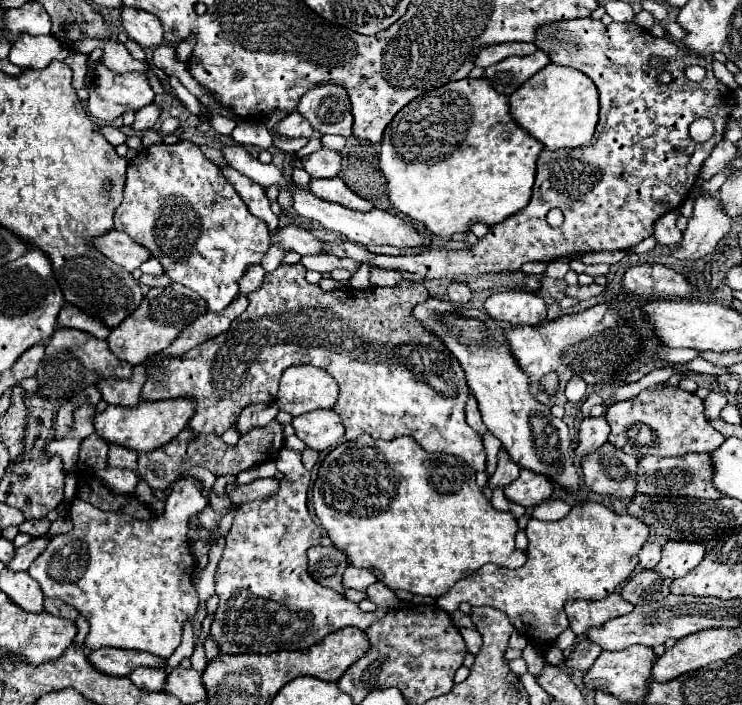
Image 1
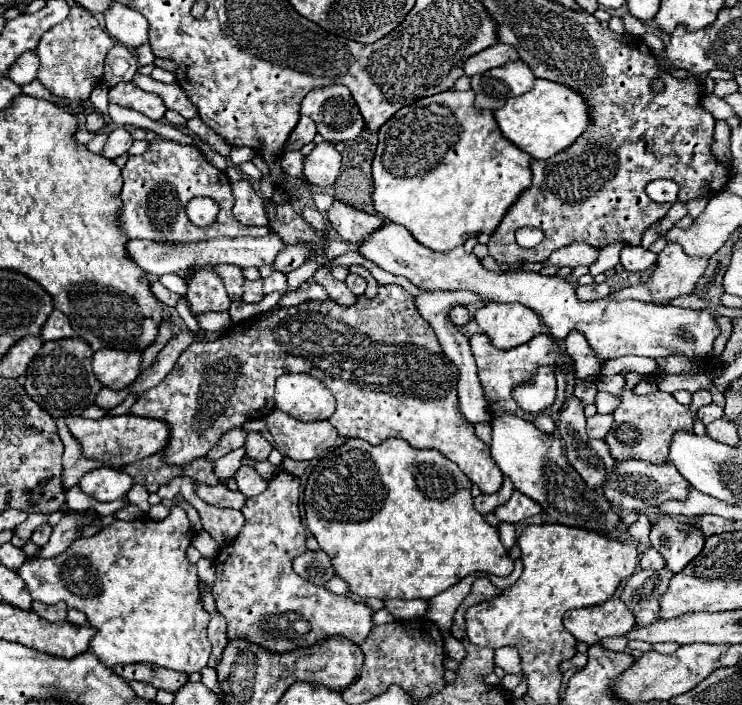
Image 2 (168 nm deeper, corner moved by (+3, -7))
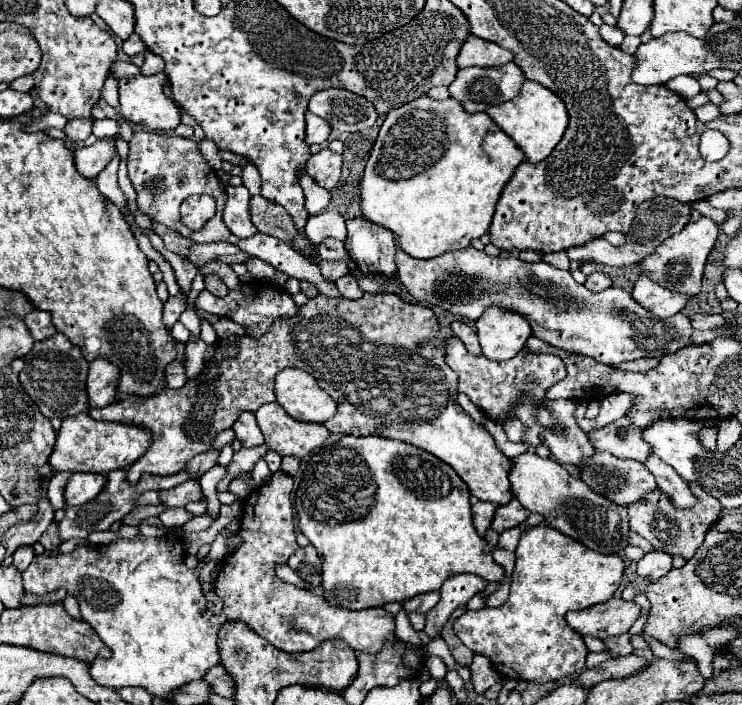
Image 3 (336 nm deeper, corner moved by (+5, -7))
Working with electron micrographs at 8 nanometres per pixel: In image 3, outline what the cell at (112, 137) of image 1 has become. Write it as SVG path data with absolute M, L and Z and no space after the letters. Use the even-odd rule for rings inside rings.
M48 111L48 113L46 113L42 119L40 119L40 121L32 123L32 125L28 127L28 131L42 131L42 129L48 129L48 127L64 129L64 127L66 127L66 123L68 123L68 119L62 119L62 115Z

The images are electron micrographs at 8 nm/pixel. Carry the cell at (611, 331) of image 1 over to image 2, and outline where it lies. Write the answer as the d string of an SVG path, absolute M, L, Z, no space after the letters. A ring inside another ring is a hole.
M482 333L482 335L472 335L472 337L470 337L470 347L472 347L472 355L474 355L476 365L478 365L478 379L480 379L480 385L482 385L482 389L484 389L484 399L486 399L486 403L488 403L488 411L490 411L492 417L496 417L496 415L500 415L500 413L510 413L510 415L522 417L522 419L526 419L526 421L532 421L532 419L536 417L536 415L532 415L532 413L528 413L528 411L524 411L524 409L520 409L520 407L516 405L516 401L512 399L512 389L514 389L514 385L528 381L528 379L532 377L532 373L534 373L538 367L542 367L542 365L554 365L554 367L556 367L556 383L558 383L556 401L552 403L552 407L548 407L548 409L542 411L542 413L546 413L546 415L556 415L556 413L562 409L562 403L566 400L566 375L568 375L568 367L570 367L570 365L568 365L566 361L562 361L560 349L558 349L556 341L554 341L550 335L540 333L540 335L536 335L536 339L530 339L528 343L524 343L524 347L516 347L516 349L512 349L512 351L496 351L492 345L488 345L486 335Z

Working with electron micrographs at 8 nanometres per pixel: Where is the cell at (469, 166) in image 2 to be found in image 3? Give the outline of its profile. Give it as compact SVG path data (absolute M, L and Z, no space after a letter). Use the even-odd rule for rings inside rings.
M418 97L414 99L412 103L406 103L394 111L390 111L380 127L380 133L378 133L378 139L372 147L372 153L370 153L370 159L366 163L366 169L364 169L364 179L360 183L360 189L362 189L362 211L364 211L364 217L372 223L378 223L386 229L390 229L398 241L400 241L400 247L402 251L406 251L408 255L414 255L418 259L432 259L432 257L438 257L438 255L444 255L452 249L464 249L470 245L470 241L474 237L482 237L484 233L488 233L488 227L490 227L490 221L492 221L492 215L494 215L494 209L496 209L496 203L500 199L500 193L504 189L504 185L512 179L516 167L524 161L524 153L522 149L506 135L502 133L496 123L486 115L486 113L466 113L462 103L454 101L454 99L446 99L446 101L436 101L436 99L430 99L430 97Z

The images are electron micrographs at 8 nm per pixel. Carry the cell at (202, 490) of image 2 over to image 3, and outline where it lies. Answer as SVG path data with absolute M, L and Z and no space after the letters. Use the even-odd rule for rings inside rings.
M186 481L174 489L168 489L168 491L162 491L162 503L166 507L184 507L186 503L190 501L196 501L196 499L206 499L204 493L202 493L202 487L198 481Z

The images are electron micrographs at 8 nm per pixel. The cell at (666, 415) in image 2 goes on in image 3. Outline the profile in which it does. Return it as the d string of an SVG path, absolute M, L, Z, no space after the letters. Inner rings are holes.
M624 415L622 419L588 433L588 437L596 451L608 451L618 459L646 461L652 451L650 443L642 439L644 429L646 427L634 427L634 423L630 423L630 417Z

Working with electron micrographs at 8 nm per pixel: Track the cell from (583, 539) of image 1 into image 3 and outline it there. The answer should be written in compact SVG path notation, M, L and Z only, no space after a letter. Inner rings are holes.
M550 525L530 527L522 533L520 543L516 547L516 567L510 587L510 599L496 609L478 609L478 611L468 609L464 615L460 615L454 621L454 631L468 649L488 657L496 667L496 671L502 673L506 679L514 679L514 681L524 679L528 683L544 685L560 677L568 677L584 667L588 651L582 641L582 635L578 635L564 621L566 611L586 609L590 605L608 601L622 583L624 567L626 567L624 561L616 553L602 555L590 551L582 543L570 539L568 535L562 535Z

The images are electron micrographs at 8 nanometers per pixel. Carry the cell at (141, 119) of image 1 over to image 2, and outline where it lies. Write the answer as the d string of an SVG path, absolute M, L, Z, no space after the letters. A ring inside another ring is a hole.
M118 127L118 129L114 129L114 131L108 135L108 141L106 141L104 149L102 149L102 157L114 161L114 159L120 157L122 153L126 153L126 151L132 147L132 143L134 143L132 135L130 135L126 129Z

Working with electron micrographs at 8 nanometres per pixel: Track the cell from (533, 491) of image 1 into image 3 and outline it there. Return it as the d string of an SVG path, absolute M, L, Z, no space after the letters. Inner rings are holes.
M512 499L508 505L500 505L496 509L492 529L496 533L502 533L502 531L512 529L512 527L520 525L522 521L526 521L528 515L530 515L530 511L526 511L526 507L522 507L522 503L518 499Z

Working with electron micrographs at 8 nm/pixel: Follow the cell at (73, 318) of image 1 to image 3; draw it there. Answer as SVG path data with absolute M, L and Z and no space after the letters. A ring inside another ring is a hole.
M32 311L30 315L26 315L24 323L36 341L42 341L42 339L48 339L50 335L56 335L48 311Z

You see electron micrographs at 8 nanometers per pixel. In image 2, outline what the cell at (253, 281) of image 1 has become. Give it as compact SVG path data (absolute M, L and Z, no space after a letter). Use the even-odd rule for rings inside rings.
M218 265L214 269L216 269L216 275L222 279L226 291L228 291L228 297L232 301L240 301L242 299L242 283L244 283L242 269L230 267L230 265Z

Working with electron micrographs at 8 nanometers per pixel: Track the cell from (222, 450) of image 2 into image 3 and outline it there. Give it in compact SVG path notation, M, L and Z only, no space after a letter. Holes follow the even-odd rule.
M210 449L210 451L202 453L202 455L196 455L196 457L190 459L190 463L186 465L186 471L188 471L194 479L198 479L198 477L204 475L212 465L216 465L218 455L220 455L220 449Z

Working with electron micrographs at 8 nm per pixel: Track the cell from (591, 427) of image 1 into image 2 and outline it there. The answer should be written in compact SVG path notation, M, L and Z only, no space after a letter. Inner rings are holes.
M594 415L586 419L586 433L594 439L604 439L604 435L610 431L612 415Z

